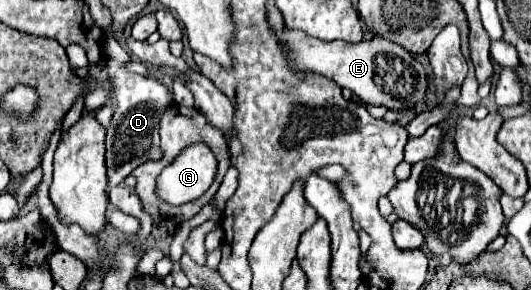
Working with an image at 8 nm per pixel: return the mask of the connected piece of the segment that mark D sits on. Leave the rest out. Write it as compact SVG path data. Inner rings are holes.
M111 37L105 43L105 53L109 57L107 61L107 73L113 85L113 97L115 97L115 113L111 117L111 123L107 127L107 143L105 143L105 167L107 167L107 181L109 189L113 185L119 185L127 175L133 173L135 167L143 165L151 157L159 161L163 157L161 153L161 141L159 141L159 119L169 103L173 103L171 93L167 87L163 87L155 79L141 77L137 73L131 73L125 69L127 63L131 63L131 55Z

